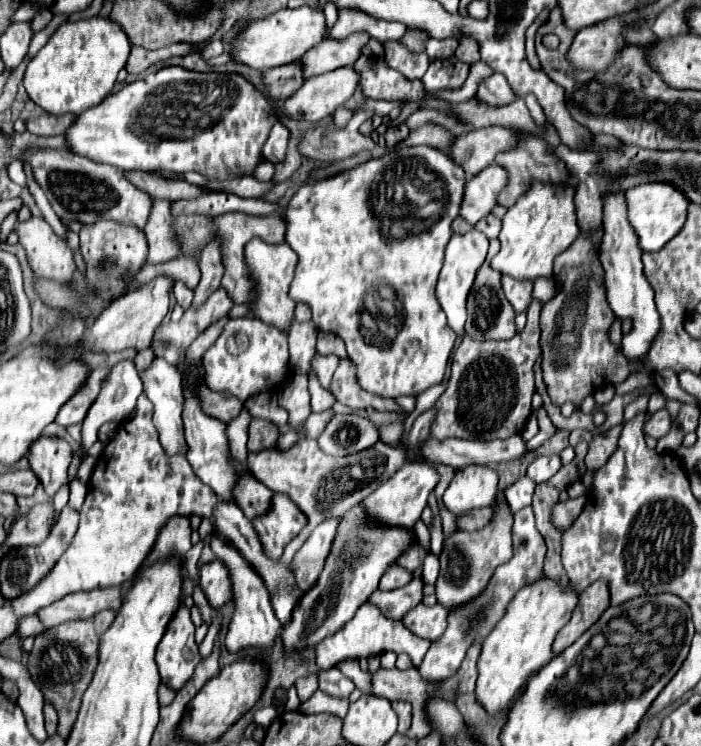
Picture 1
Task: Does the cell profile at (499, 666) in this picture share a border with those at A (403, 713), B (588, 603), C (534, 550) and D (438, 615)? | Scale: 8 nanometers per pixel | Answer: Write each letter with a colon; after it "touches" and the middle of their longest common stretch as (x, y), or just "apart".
A: apart
B: touches (564, 625)
C: touches (508, 603)
D: apart

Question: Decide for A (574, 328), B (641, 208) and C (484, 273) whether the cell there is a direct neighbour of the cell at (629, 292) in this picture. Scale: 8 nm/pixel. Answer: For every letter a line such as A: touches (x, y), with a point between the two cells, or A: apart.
A: touches (603, 284)
B: touches (630, 225)
C: apart

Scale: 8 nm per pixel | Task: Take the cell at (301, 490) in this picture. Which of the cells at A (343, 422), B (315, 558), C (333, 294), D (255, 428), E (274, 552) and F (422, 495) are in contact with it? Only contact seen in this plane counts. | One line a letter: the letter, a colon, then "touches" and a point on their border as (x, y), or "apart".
A: touches (344, 455)
B: touches (310, 535)
C: apart
D: touches (261, 449)
E: touches (301, 513)
F: touches (383, 482)

